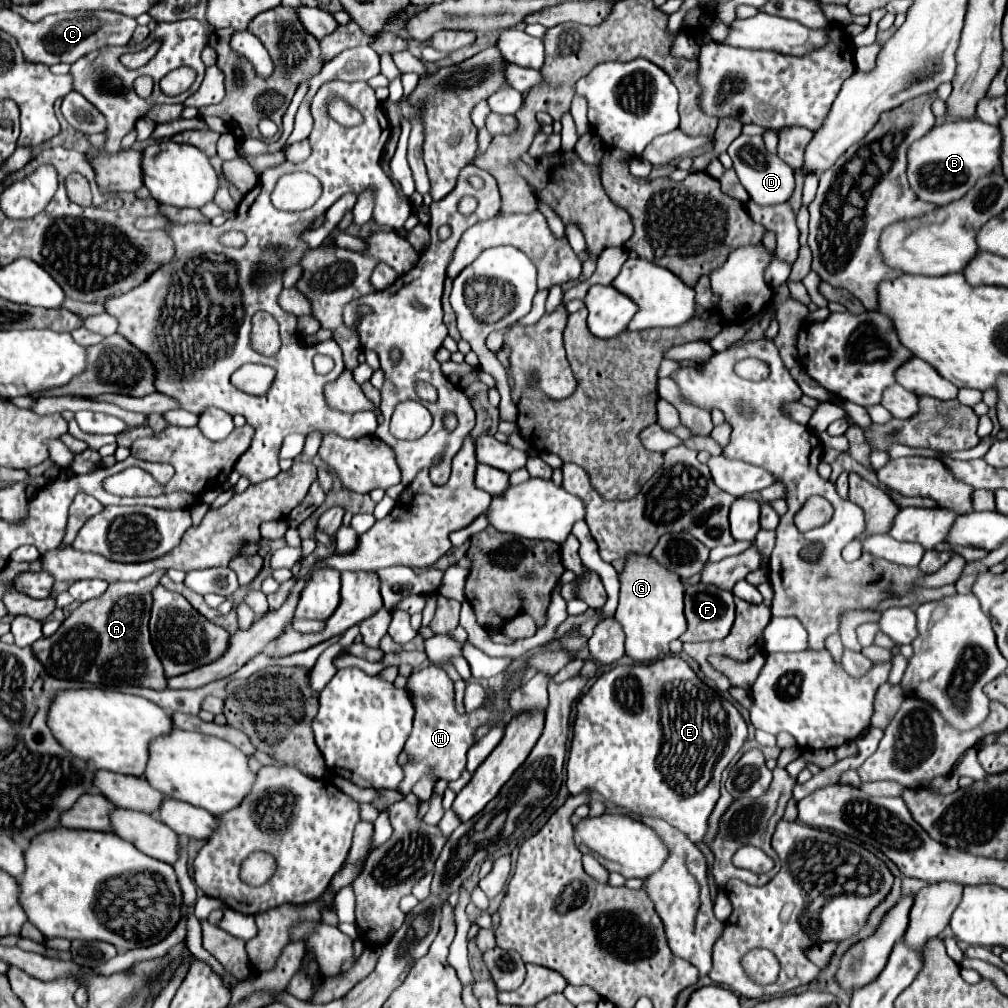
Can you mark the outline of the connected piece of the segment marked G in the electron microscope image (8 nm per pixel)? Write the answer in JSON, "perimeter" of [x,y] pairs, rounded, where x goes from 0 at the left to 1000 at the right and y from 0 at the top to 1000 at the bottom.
{"perimeter":[[[621,551],[615,574],[615,594],[611,614],[621,628],[621,650],[629,656],[649,656],[665,648],[665,636],[681,626],[679,614],[679,580],[673,570],[649,559],[647,551]]]}

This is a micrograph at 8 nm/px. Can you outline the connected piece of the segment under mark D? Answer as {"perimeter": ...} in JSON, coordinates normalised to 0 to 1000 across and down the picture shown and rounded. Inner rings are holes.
{"perimeter":[[[734,134],[728,138],[722,146],[722,154],[728,160],[728,170],[732,178],[736,180],[738,188],[742,189],[744,197],[752,203],[770,203],[770,201],[780,201],[782,195],[788,189],[788,168],[784,168],[772,154],[760,150],[758,140],[754,134],[742,136]]]}

